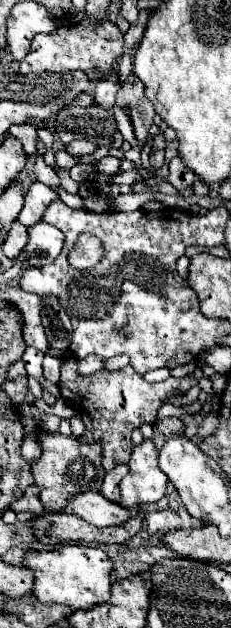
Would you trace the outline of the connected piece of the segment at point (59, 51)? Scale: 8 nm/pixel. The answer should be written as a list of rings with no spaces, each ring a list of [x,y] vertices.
[[[84,18],[78,24],[60,26],[50,34],[38,34],[32,40],[32,48],[28,56],[20,62],[20,72],[28,74],[40,74],[40,72],[68,72],[68,70],[84,70],[90,80],[98,82],[102,76],[110,76],[114,68],[118,68],[118,62],[124,54],[124,32],[110,22]]]

